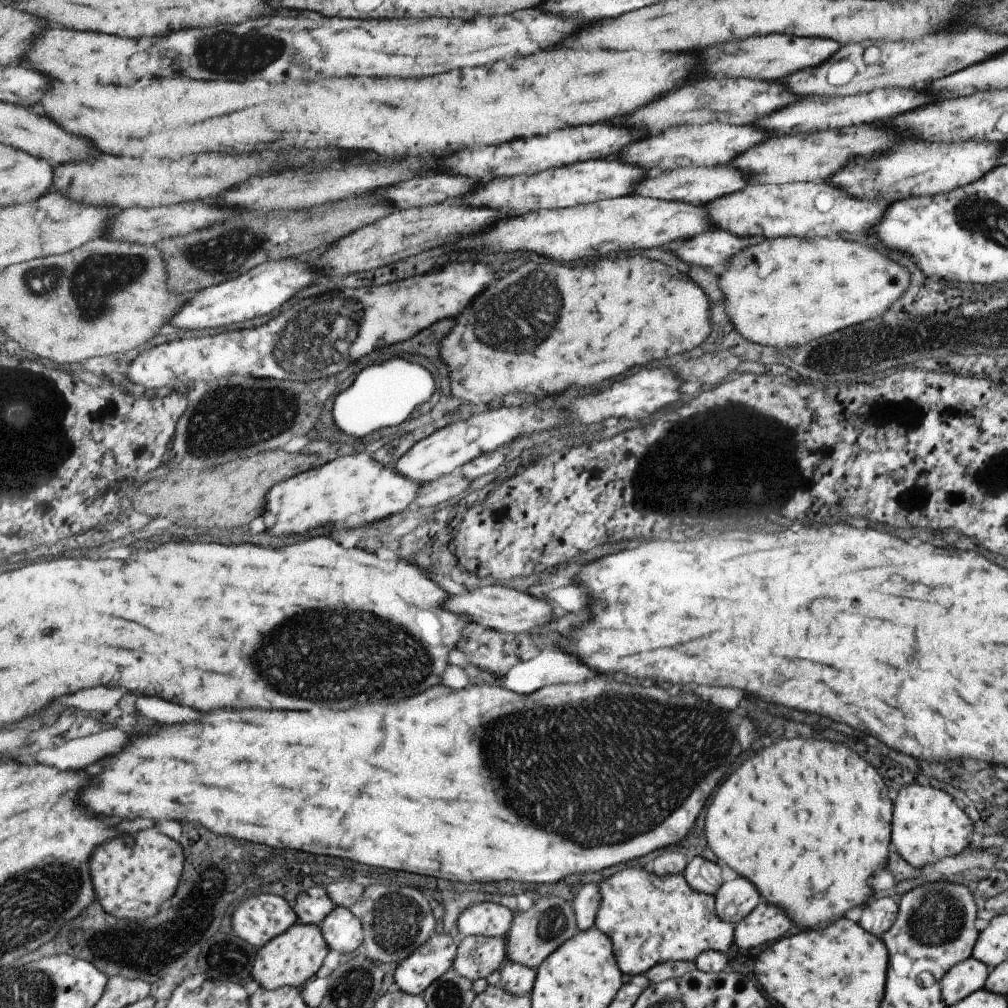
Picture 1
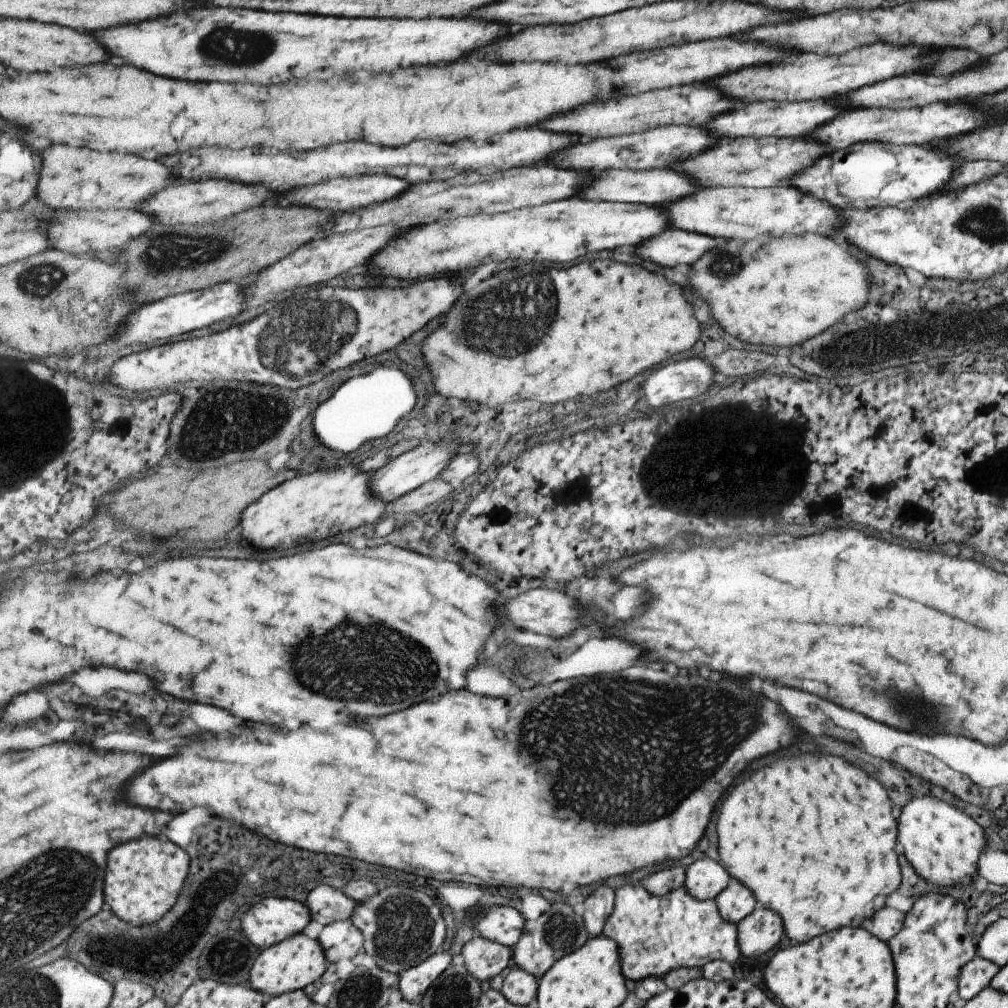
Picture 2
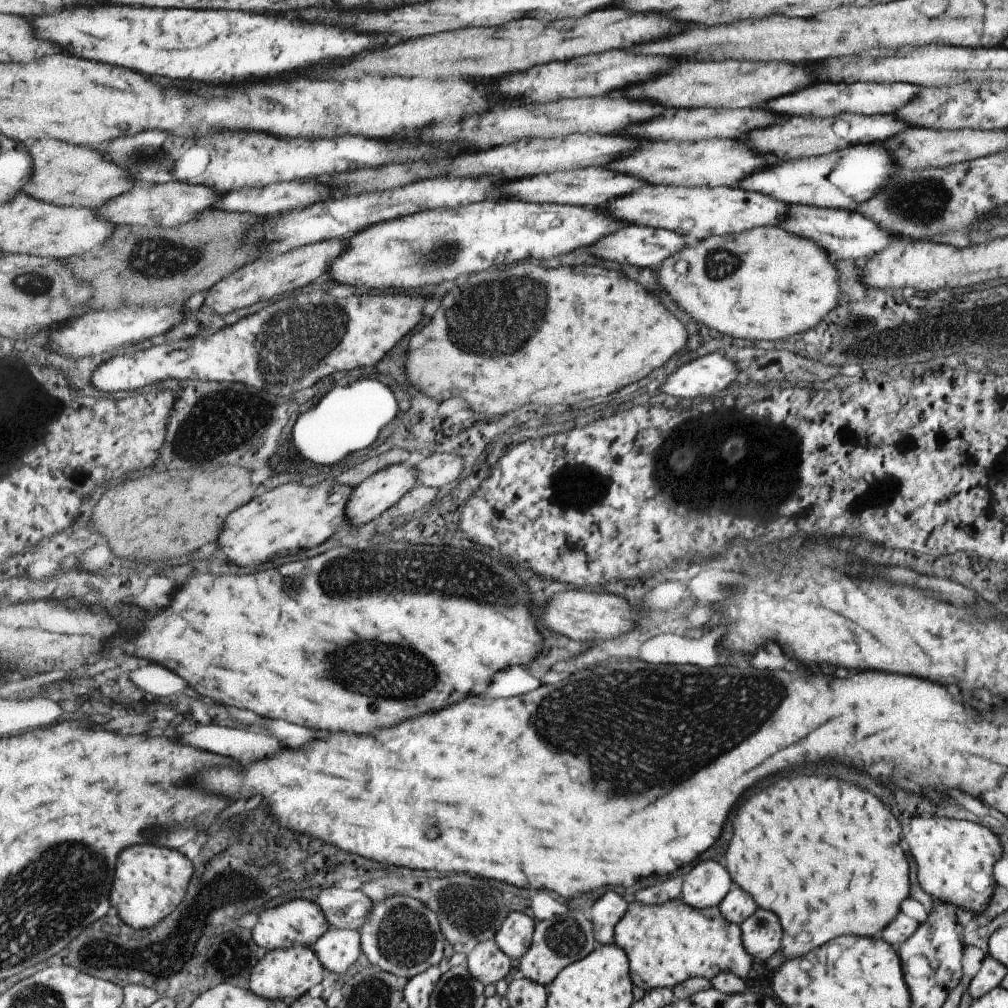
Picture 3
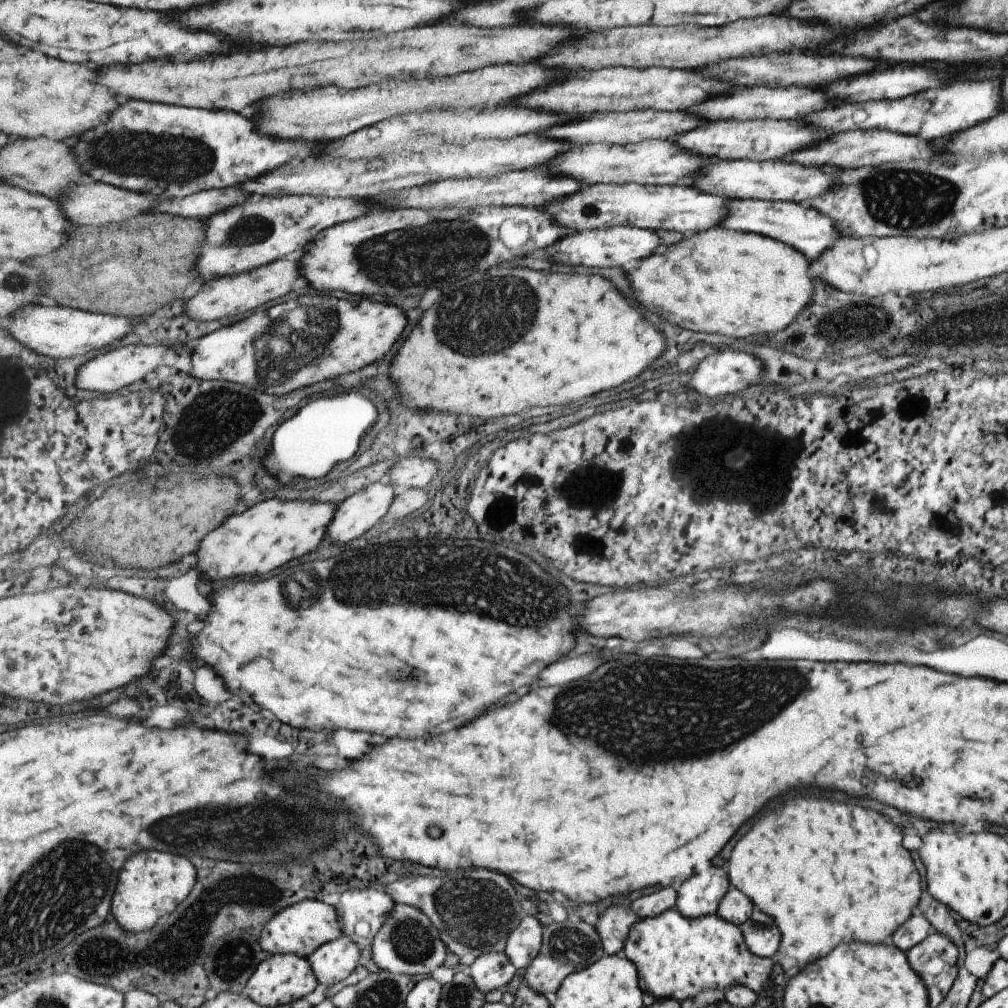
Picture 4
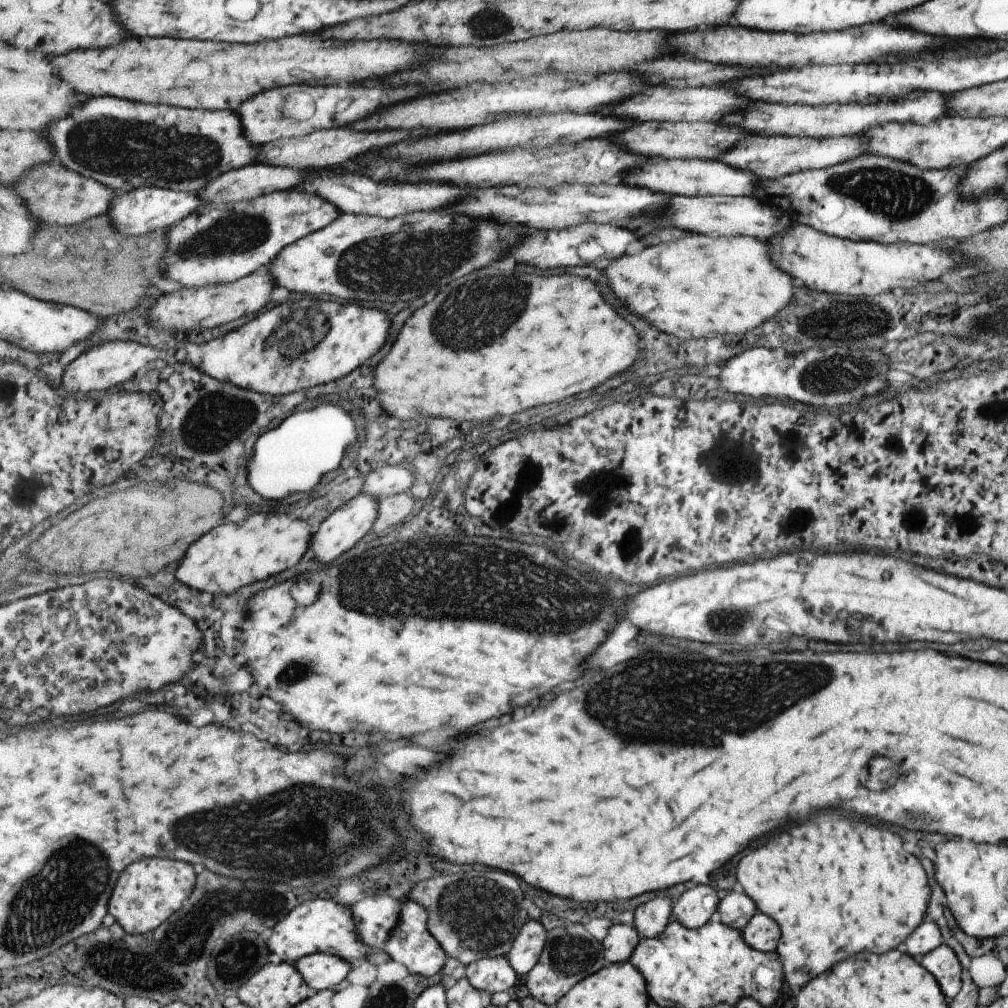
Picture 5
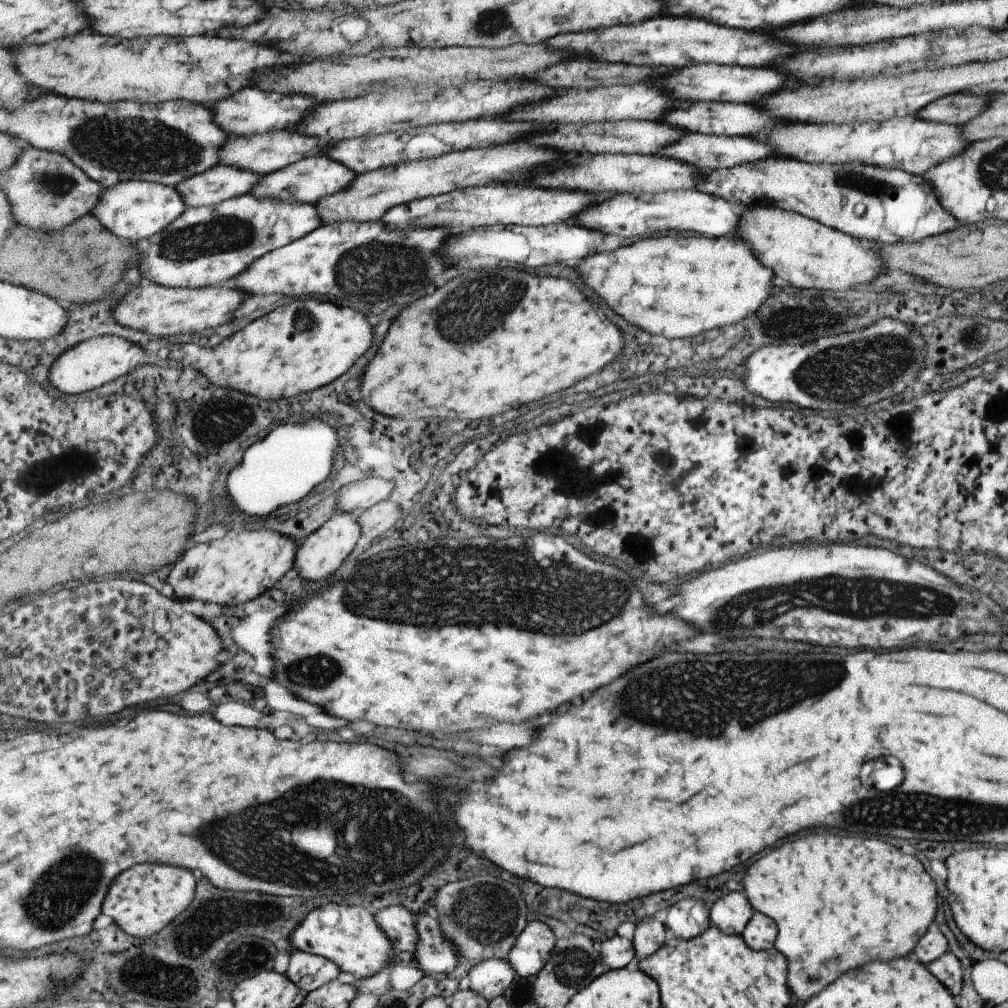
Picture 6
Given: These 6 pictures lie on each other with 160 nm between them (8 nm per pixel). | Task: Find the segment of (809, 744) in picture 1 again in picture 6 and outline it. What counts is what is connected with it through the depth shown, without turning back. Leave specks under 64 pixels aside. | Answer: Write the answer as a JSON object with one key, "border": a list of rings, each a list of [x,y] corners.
{"border":[[[811,832],[769,850],[747,868],[743,893],[753,910],[769,916],[777,924],[774,949],[785,956],[787,986],[799,1002],[809,1000],[851,968],[909,954],[915,942],[925,934],[937,908],[935,884],[917,858],[905,856],[895,846],[875,838],[837,836],[835,840],[829,832]]]}

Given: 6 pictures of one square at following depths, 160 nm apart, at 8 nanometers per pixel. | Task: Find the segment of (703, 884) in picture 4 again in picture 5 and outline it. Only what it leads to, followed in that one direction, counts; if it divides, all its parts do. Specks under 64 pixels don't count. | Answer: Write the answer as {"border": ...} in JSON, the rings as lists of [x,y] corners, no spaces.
{"border":[[[695,886],[677,898],[677,906],[673,906],[673,920],[686,929],[701,928],[707,921],[714,919],[717,903],[713,888]]]}

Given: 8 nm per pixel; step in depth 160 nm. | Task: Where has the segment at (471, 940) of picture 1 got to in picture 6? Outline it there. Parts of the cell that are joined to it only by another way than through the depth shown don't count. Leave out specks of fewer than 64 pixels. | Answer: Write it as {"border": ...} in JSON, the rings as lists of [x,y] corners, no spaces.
{"border":[[[492,958],[478,962],[469,972],[470,988],[491,1002],[503,997],[517,976],[509,960]]]}

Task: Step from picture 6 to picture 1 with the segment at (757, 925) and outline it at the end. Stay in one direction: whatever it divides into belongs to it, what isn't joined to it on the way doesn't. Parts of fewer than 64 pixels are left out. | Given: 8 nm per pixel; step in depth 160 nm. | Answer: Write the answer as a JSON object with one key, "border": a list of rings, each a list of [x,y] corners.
{"border":[[[761,902],[736,924],[736,945],[752,949],[780,939],[791,928],[791,920],[776,906]]]}

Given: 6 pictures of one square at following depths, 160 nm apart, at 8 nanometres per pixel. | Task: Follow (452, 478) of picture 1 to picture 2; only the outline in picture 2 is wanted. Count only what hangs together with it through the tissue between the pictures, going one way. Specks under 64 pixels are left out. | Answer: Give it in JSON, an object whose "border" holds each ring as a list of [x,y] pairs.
{"border":[[[442,476],[435,480],[429,481],[427,484],[420,486],[417,490],[411,491],[409,494],[397,499],[394,503],[396,512],[419,512],[429,508],[435,502],[441,502],[443,498],[447,498],[453,492],[453,486],[447,484]]]}

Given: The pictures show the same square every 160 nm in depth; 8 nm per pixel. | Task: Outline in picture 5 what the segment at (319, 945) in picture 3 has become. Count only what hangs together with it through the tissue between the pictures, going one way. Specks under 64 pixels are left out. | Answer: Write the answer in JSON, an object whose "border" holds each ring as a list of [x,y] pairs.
{"border":[[[320,952],[304,956],[295,965],[307,984],[319,992],[339,986],[348,978],[353,968],[344,957]]]}

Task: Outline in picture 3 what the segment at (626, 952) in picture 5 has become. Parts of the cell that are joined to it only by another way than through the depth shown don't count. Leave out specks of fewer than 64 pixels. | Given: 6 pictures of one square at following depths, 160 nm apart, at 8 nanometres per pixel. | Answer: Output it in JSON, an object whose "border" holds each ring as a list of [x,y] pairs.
{"border":[[[617,892],[605,894],[595,906],[591,921],[594,924],[596,939],[600,945],[613,945],[616,939],[616,926],[629,910],[629,902]]]}

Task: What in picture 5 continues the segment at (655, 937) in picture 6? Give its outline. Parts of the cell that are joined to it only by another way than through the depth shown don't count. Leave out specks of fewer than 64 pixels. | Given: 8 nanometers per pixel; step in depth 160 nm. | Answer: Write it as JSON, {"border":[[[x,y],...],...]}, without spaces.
{"border":[[[657,898],[643,904],[634,914],[634,925],[640,932],[641,938],[652,939],[661,936],[673,920],[674,908],[671,900]]]}

